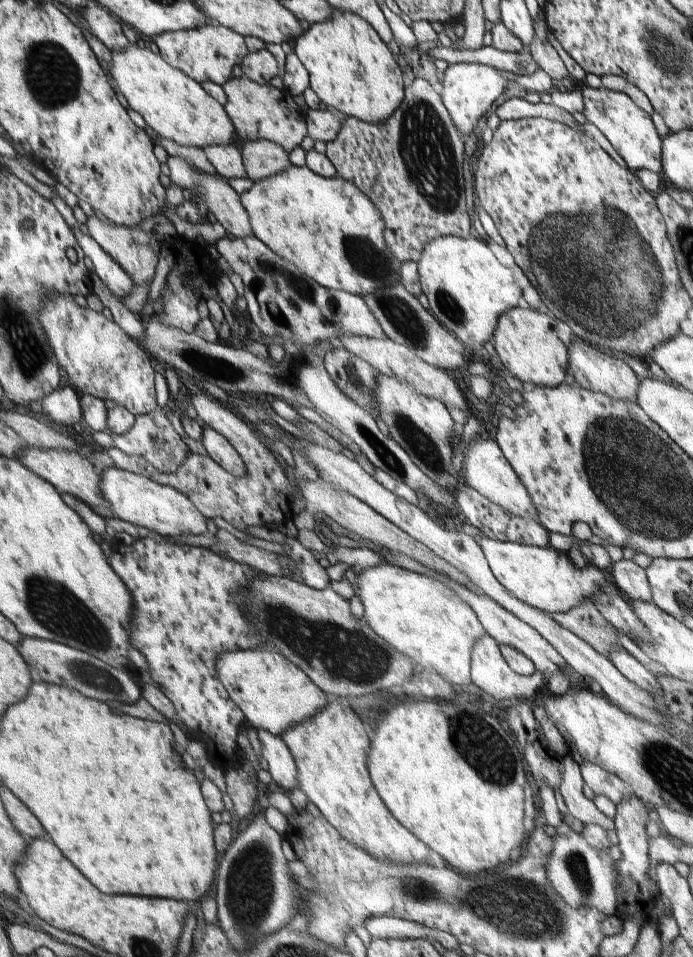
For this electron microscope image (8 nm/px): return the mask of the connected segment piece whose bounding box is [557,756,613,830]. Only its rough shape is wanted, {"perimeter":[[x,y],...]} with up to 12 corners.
{"perimeter":[[561,760],[557,792],[575,820],[613,830],[593,802],[581,794],[579,766]]}

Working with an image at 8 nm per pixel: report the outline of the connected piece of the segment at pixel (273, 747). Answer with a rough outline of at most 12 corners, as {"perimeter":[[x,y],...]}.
{"perimeter":[[253,728],[261,758],[281,790],[293,790],[295,764],[279,736]]}

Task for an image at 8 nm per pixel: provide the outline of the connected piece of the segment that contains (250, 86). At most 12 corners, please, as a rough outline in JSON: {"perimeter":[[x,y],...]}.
{"perimeter":[[247,78],[221,84],[223,112],[239,140],[285,152],[307,124],[281,90]]}

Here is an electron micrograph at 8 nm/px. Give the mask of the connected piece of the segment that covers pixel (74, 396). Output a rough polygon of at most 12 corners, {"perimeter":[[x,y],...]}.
{"perimeter":[[75,388],[37,402],[45,418],[69,428],[83,416]]}

